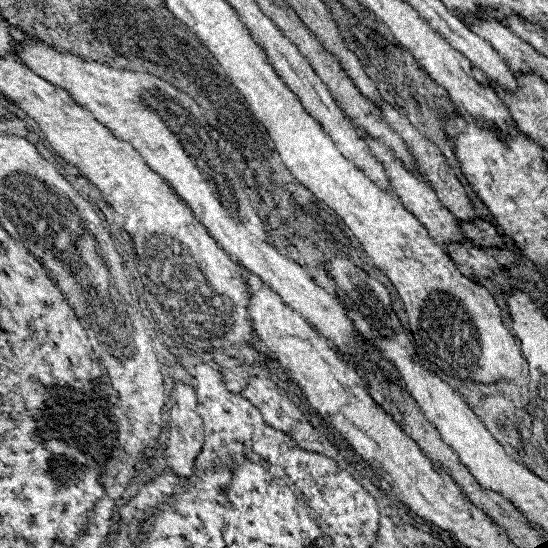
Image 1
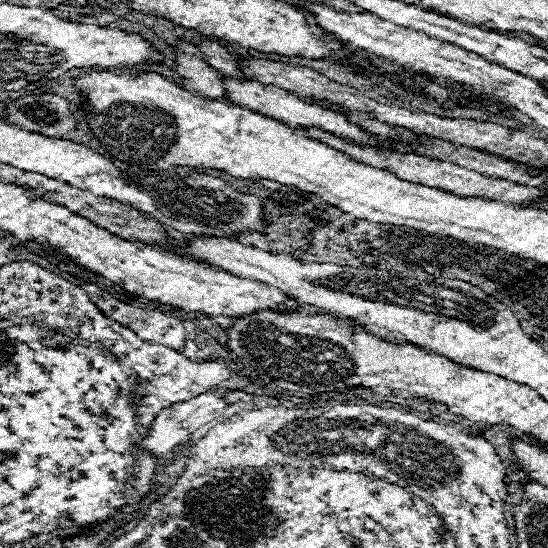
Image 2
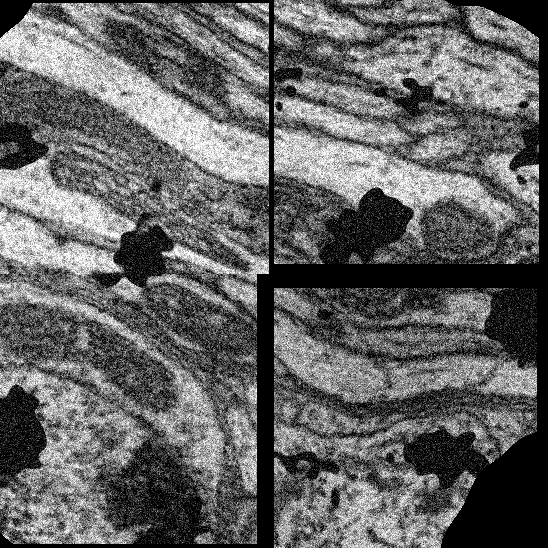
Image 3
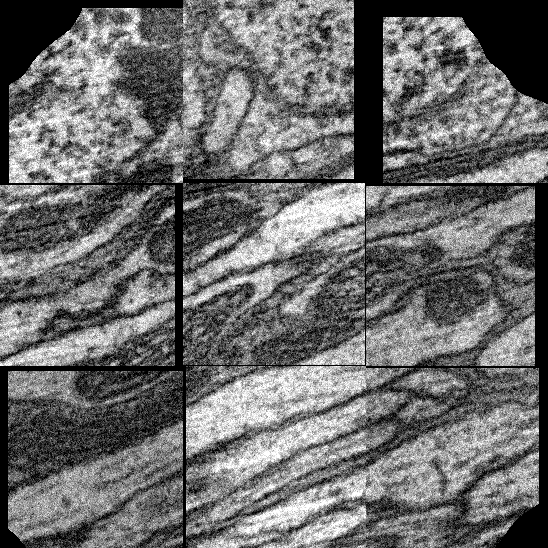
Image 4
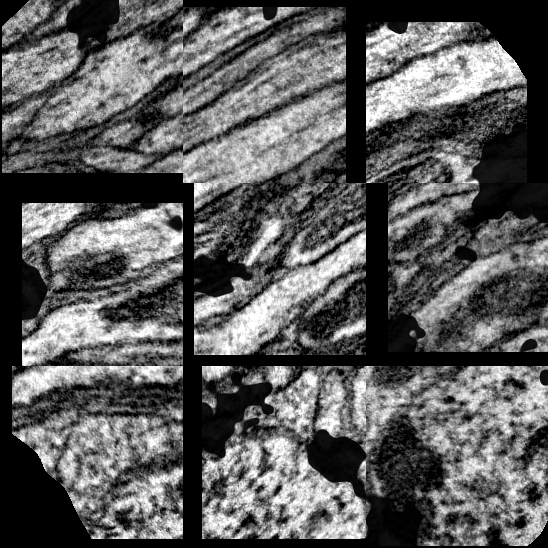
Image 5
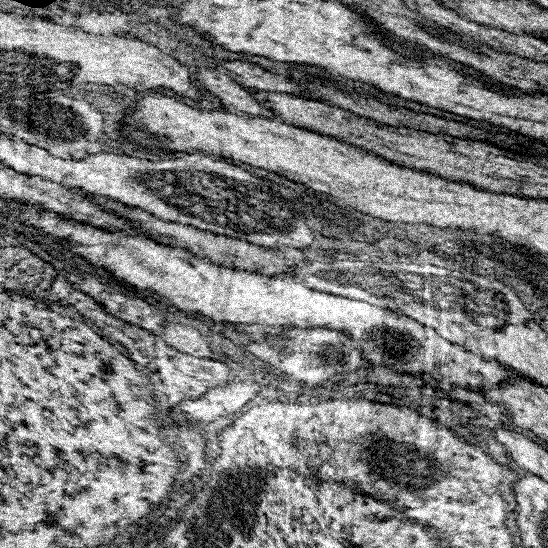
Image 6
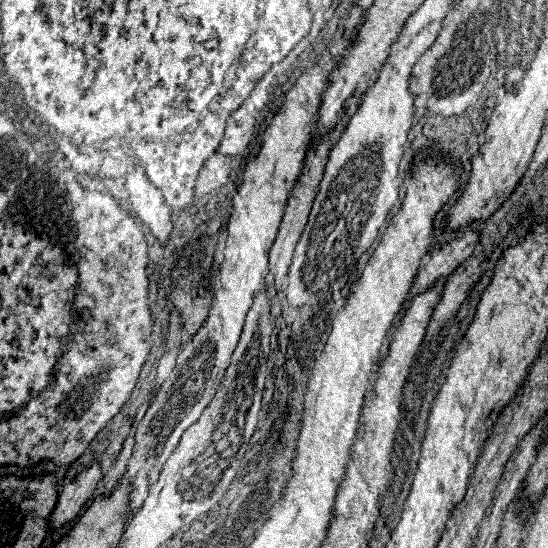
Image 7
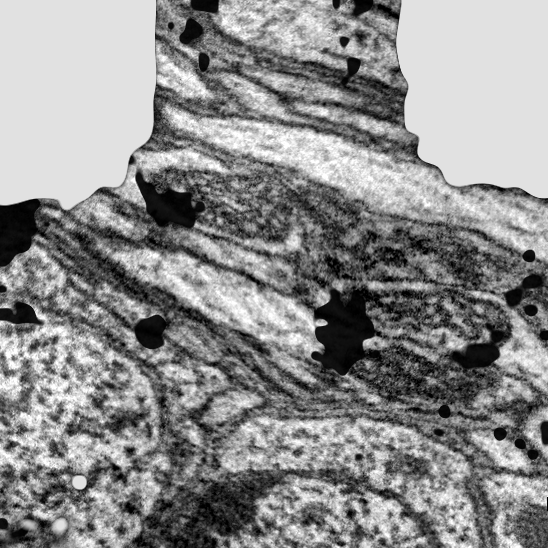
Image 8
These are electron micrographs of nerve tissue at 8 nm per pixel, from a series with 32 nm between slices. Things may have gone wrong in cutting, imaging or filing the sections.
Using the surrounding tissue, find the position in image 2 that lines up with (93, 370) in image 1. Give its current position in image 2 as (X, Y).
(276, 476)

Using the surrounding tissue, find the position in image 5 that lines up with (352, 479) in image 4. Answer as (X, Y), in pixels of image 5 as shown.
(179, 60)

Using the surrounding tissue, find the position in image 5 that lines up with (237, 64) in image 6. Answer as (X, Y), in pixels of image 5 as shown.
(111, 131)

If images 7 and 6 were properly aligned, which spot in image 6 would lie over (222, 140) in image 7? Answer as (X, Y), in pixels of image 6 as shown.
(142, 325)

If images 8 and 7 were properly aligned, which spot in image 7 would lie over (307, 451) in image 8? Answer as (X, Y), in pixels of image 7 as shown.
(104, 293)

